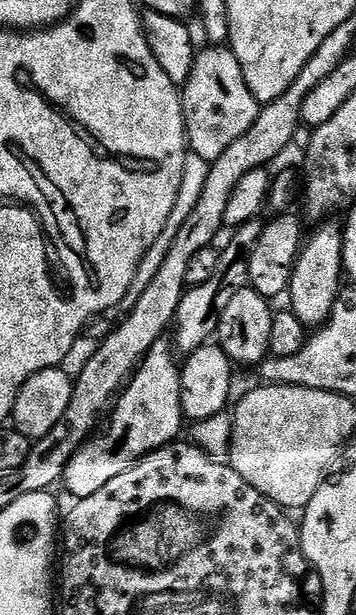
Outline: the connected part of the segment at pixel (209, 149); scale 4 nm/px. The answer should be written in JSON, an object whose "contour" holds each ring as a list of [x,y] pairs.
{"contour":[[[206,46],[206,49],[199,51],[194,59],[194,70],[188,82],[181,89],[182,113],[186,116],[186,134],[188,137],[188,148],[205,162],[213,162],[240,138],[256,122],[260,111],[258,99],[248,90],[248,82],[244,82],[244,70],[240,70],[240,62],[236,54],[226,46]]]}

